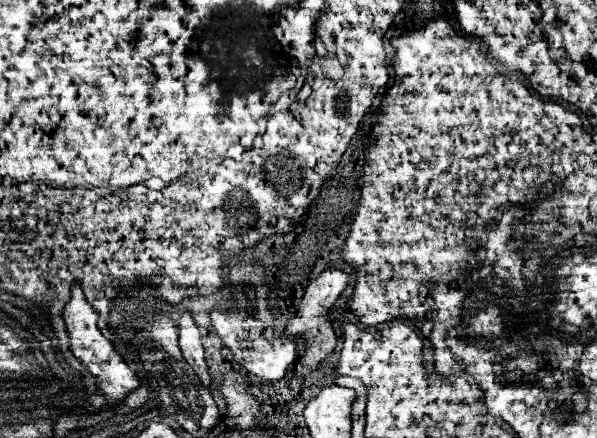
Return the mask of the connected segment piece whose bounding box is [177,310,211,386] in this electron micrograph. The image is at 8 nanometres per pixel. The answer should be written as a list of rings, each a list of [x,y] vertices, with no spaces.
[[[189,310],[179,312],[177,326],[179,326],[179,348],[183,352],[183,358],[191,364],[191,368],[201,378],[201,382],[205,386],[209,386],[211,376],[209,376],[207,364],[205,364],[203,346],[201,346],[201,340],[199,340],[199,330],[197,330],[197,326],[195,326]]]

